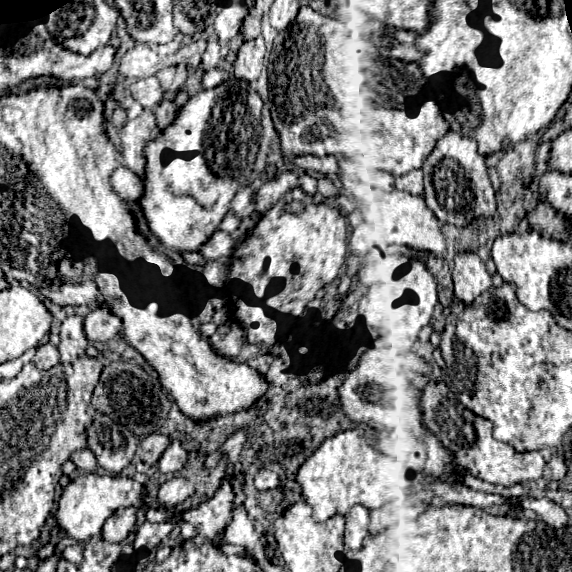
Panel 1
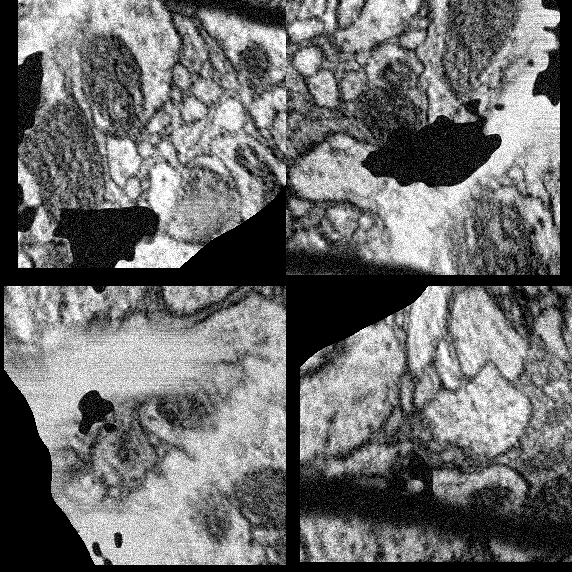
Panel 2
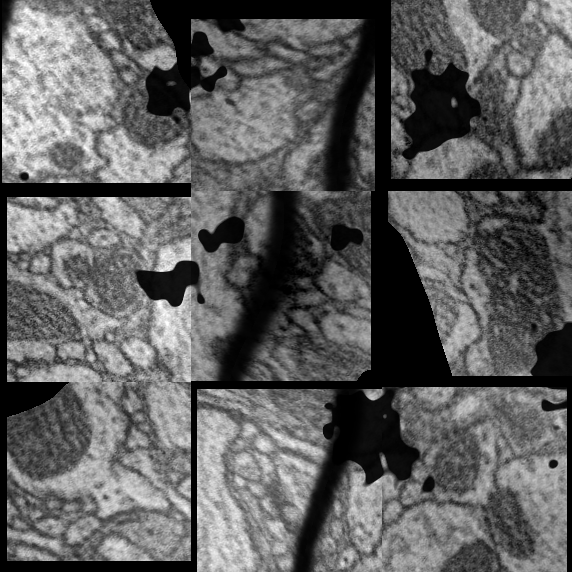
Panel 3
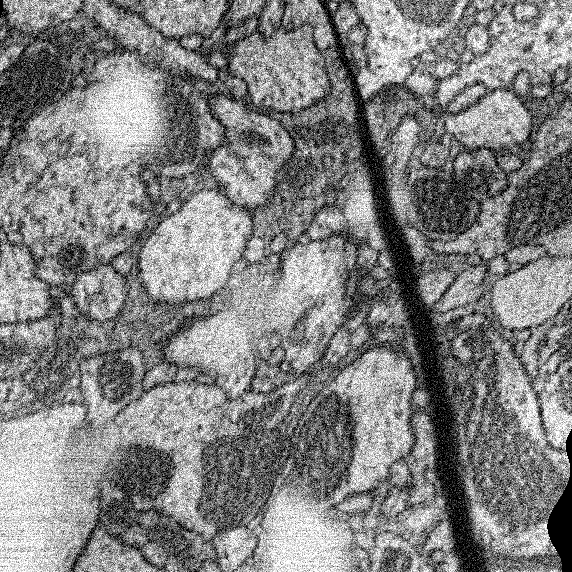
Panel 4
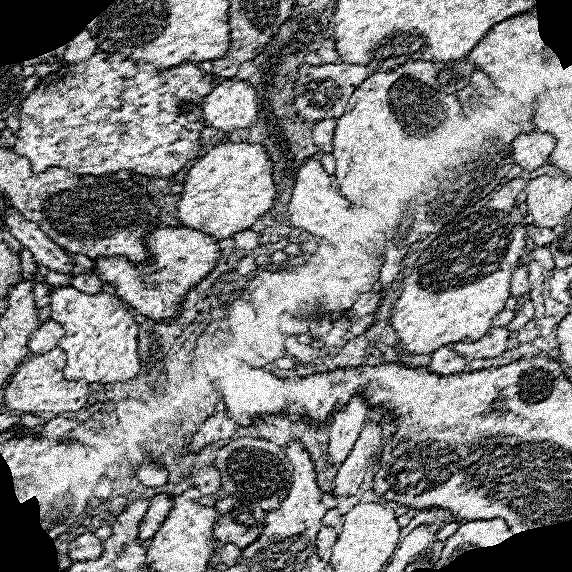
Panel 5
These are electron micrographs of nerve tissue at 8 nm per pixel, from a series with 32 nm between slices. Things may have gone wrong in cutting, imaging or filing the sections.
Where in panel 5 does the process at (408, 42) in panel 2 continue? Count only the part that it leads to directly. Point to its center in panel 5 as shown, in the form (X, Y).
(230, 552)

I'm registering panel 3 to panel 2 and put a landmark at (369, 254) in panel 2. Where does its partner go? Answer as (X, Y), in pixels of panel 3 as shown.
(265, 507)

